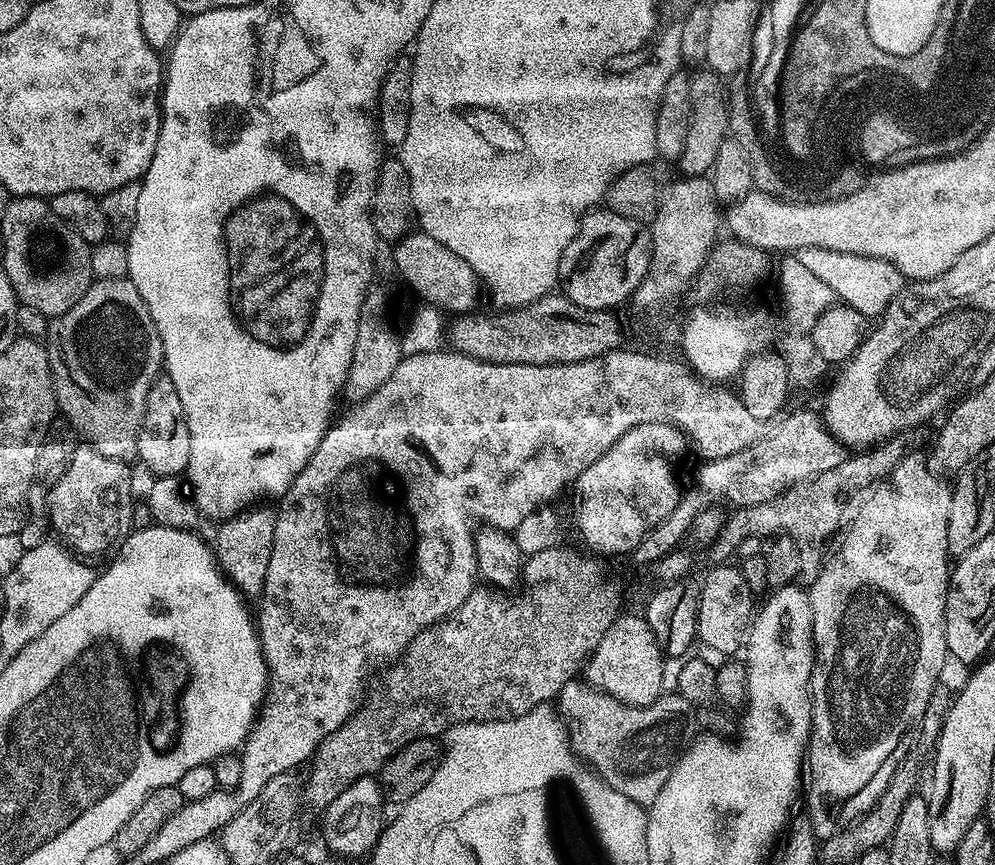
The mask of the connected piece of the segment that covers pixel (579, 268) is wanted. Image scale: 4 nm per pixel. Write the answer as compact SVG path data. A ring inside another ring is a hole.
M607 210L585 212L570 246L562 254L559 287L570 302L583 308L619 309L623 300L631 301L634 290L642 282L651 253L652 234L645 225Z

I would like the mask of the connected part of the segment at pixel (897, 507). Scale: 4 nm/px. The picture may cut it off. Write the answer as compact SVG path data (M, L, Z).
M916 450L909 451L906 458L894 466L894 470L883 482L877 483L867 493L868 501L856 512L840 549L824 564L824 569L816 576L812 588L807 589L808 601L812 607L812 642L814 645L814 663L812 666L812 733L808 735L806 753L806 792L808 788L808 809L806 815L812 824L812 832L817 841L823 842L838 834L854 818L858 818L886 790L894 770L904 761L904 756L916 743L916 733L926 714L926 706L930 702L930 694L936 689L940 676L944 672L944 663L949 663L946 646L946 594L948 593L948 577L950 575L950 553L948 551L948 519L950 518L951 487L943 484L928 469L924 456Z

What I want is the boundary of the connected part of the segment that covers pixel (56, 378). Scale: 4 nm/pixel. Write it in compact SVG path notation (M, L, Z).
M127 278L122 280L96 280L66 310L66 314L55 317L48 325L46 347L52 381L56 383L56 407L59 415L72 423L77 433L84 436L91 447L115 460L132 462L137 459L140 430L145 427L150 390L161 379L164 366L162 338L150 318L138 286Z

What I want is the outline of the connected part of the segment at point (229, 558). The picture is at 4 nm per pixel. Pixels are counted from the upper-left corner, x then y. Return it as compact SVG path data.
M249 506L219 525L214 543L214 555L224 574L247 597L259 597L264 591L266 566L270 566L270 550L274 546L275 511L270 507Z

